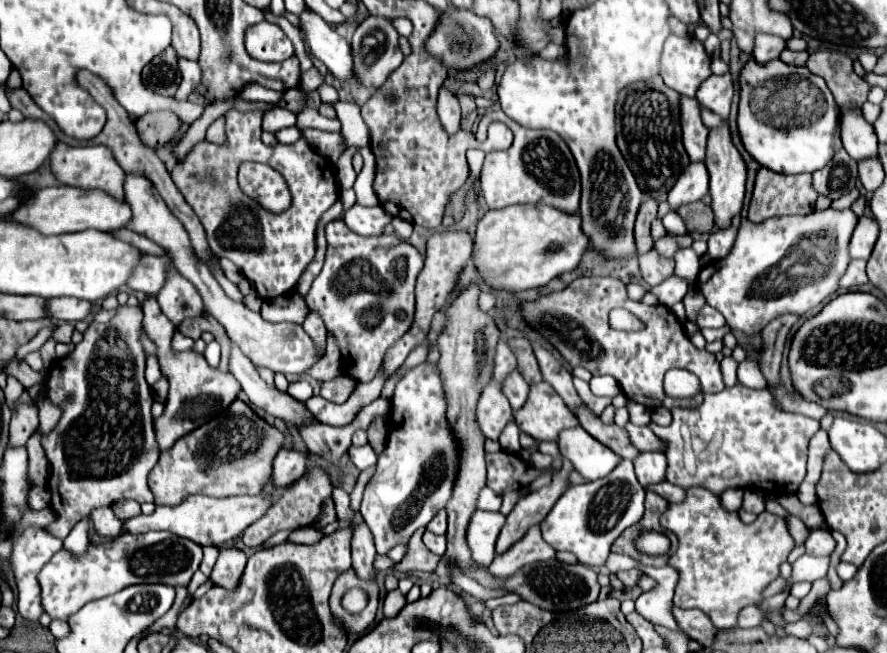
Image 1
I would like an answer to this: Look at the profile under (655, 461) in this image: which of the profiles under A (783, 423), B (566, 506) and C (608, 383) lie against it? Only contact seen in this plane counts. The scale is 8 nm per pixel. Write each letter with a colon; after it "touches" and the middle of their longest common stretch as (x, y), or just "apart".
A: touches (667, 465)
B: touches (636, 475)
C: apart

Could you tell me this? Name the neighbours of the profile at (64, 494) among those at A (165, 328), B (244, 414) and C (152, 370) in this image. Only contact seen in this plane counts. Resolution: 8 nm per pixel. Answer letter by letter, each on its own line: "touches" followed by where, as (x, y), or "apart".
A: touches (154, 436)
B: touches (148, 479)
C: touches (144, 373)

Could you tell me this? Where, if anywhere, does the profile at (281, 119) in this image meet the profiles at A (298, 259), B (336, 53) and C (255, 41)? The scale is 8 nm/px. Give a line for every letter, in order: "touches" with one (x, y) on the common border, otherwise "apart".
A: touches (261, 122)
B: apart
C: apart

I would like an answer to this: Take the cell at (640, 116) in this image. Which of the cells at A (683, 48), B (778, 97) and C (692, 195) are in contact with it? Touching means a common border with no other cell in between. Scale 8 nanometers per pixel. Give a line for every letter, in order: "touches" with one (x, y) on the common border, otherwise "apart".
A: touches (668, 85)
B: apart
C: touches (677, 178)

